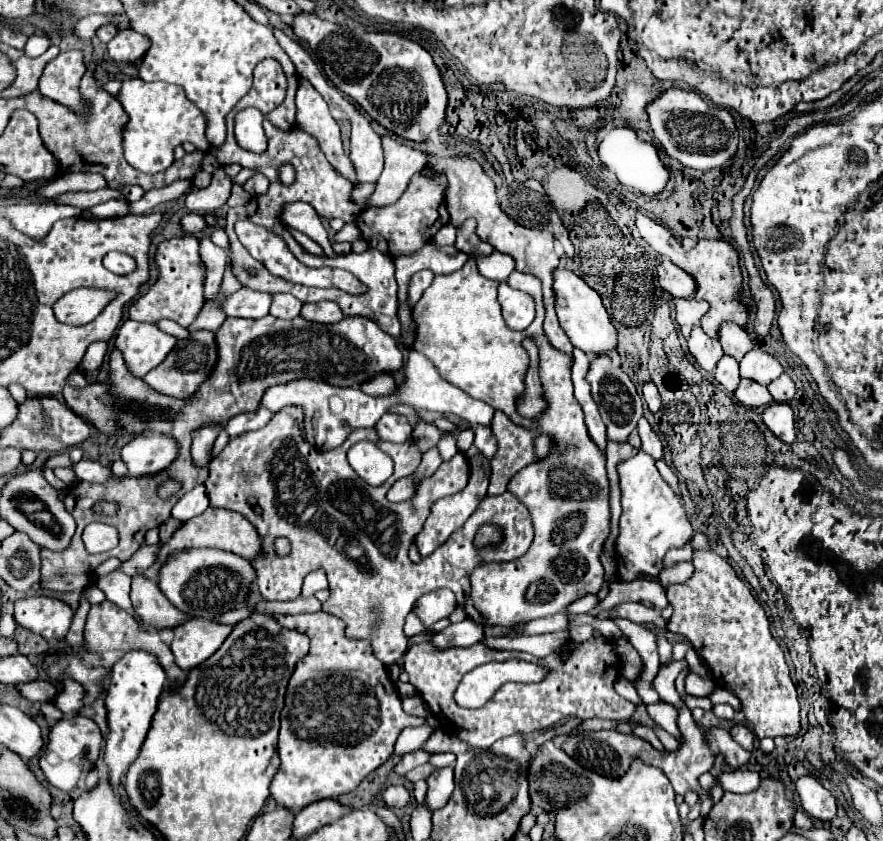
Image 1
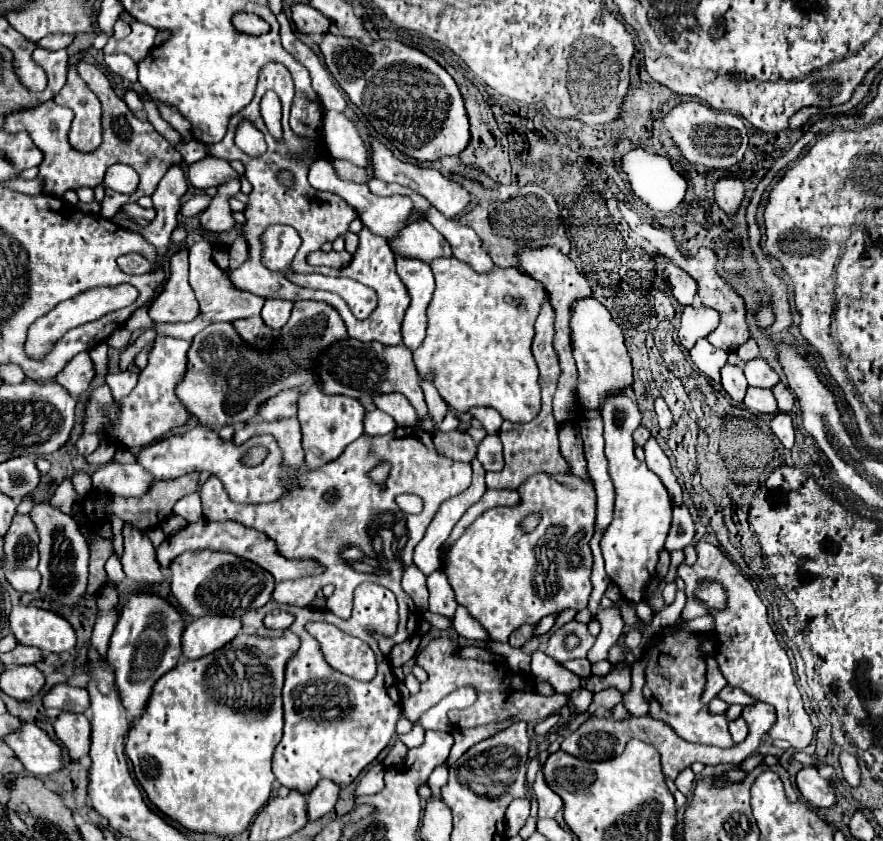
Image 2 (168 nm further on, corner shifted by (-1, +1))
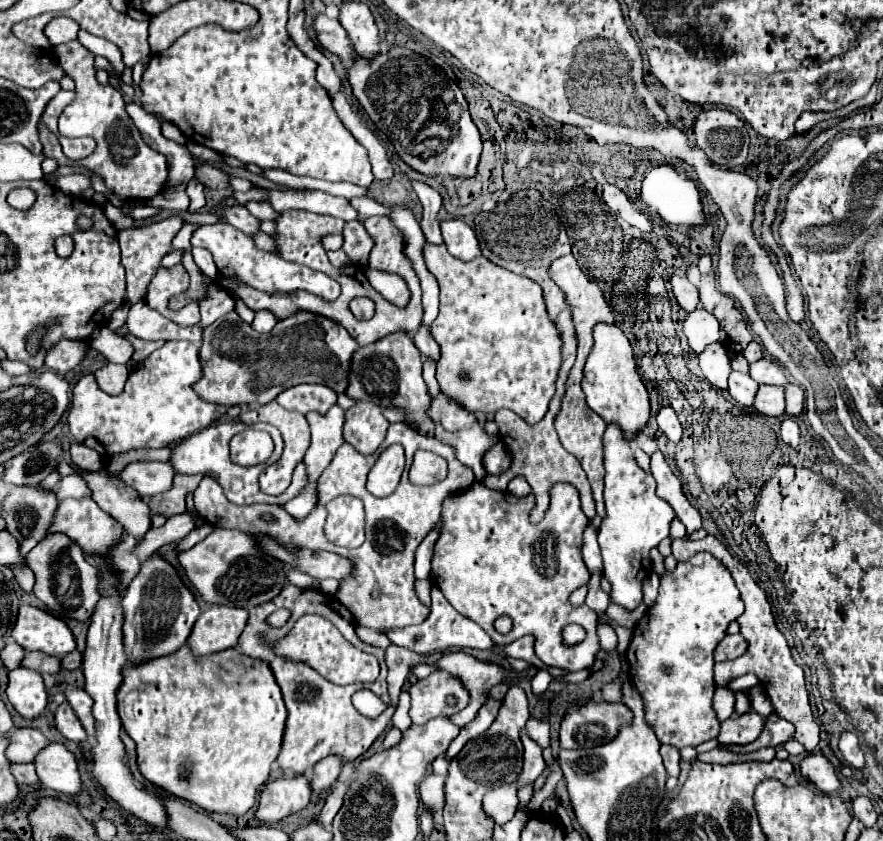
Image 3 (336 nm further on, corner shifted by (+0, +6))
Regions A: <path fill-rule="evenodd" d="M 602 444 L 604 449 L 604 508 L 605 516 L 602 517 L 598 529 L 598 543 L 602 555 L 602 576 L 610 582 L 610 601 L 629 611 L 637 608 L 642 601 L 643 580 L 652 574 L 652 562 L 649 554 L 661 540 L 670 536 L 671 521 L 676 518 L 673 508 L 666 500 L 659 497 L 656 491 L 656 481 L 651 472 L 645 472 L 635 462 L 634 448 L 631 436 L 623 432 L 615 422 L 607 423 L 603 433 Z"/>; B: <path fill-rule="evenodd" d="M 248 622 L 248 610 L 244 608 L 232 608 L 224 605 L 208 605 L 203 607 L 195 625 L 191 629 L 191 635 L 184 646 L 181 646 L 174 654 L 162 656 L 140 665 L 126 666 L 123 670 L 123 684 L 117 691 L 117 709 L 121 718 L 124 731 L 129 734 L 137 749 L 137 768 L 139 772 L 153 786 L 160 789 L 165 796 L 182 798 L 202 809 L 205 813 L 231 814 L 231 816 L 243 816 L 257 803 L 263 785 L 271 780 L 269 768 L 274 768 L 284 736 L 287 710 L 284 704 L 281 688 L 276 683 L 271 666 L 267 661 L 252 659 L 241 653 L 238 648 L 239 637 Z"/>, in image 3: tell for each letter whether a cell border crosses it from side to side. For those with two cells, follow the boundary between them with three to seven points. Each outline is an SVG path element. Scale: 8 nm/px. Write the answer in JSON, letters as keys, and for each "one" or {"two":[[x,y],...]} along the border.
{"A":"one","B":{"two":[[187,643],[189,649],[199,656],[236,646]]}}

